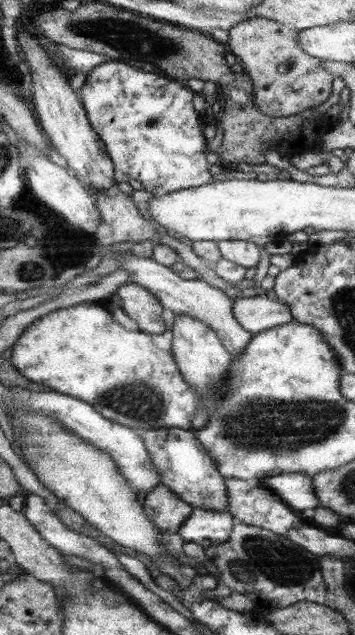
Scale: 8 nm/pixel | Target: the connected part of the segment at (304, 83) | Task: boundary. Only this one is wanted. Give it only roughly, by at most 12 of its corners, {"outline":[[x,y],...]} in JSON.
{"outline":[[251,17],[229,30],[257,108],[291,117],[323,104],[336,74],[300,30]]}

